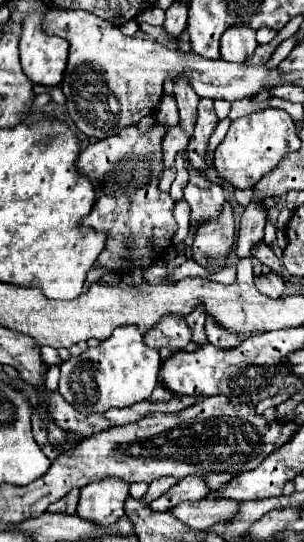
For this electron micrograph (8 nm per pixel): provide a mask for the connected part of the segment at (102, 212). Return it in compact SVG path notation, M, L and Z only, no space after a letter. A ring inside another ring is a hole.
M136 126L124 128L116 136L98 140L84 148L78 156L78 170L86 172L96 186L96 202L92 214L82 224L108 232L106 248L96 260L96 266L106 266L112 272L130 272L130 268L146 268L172 246L176 220L172 216L174 200L158 190L162 174L162 138L164 128L154 126L146 134L138 134Z

